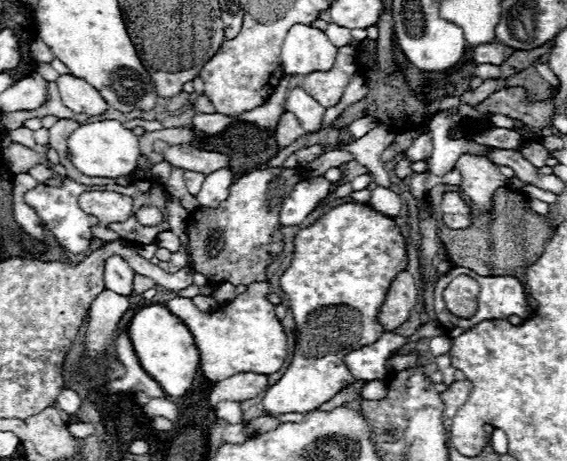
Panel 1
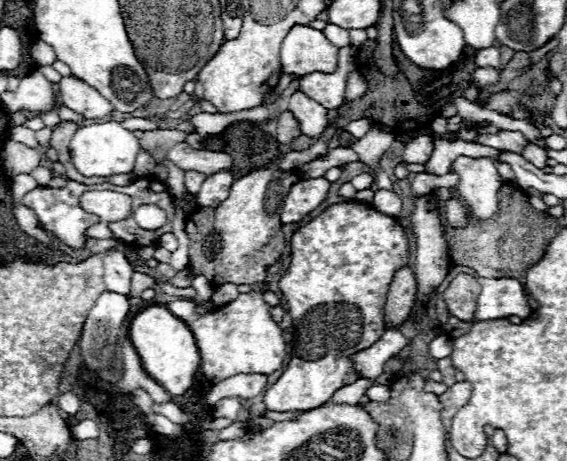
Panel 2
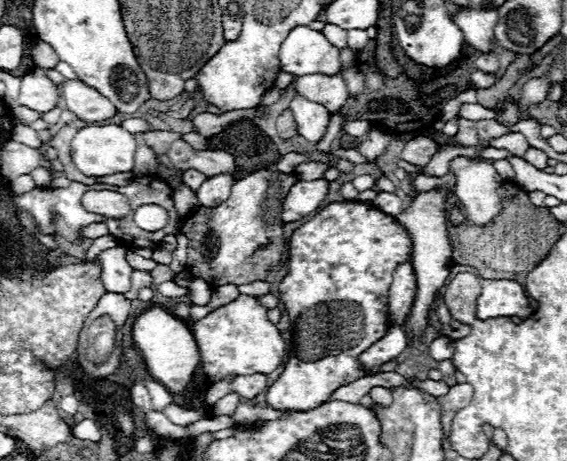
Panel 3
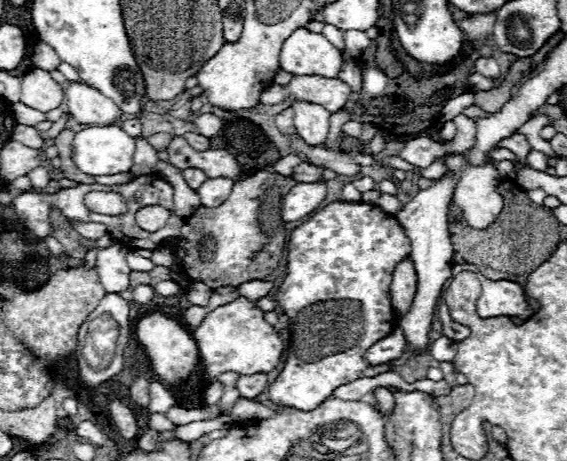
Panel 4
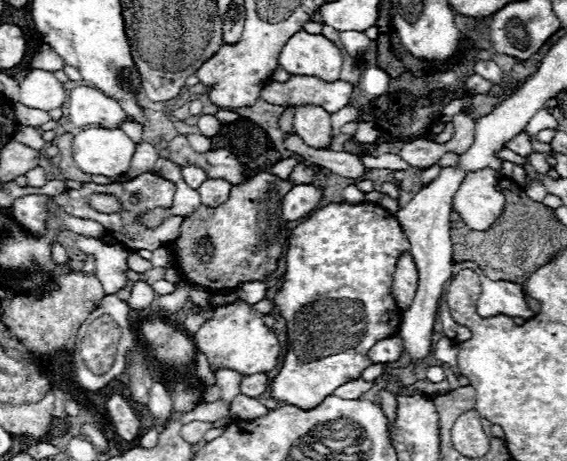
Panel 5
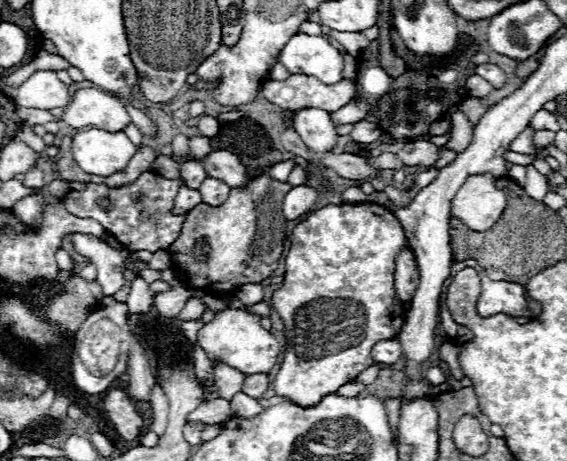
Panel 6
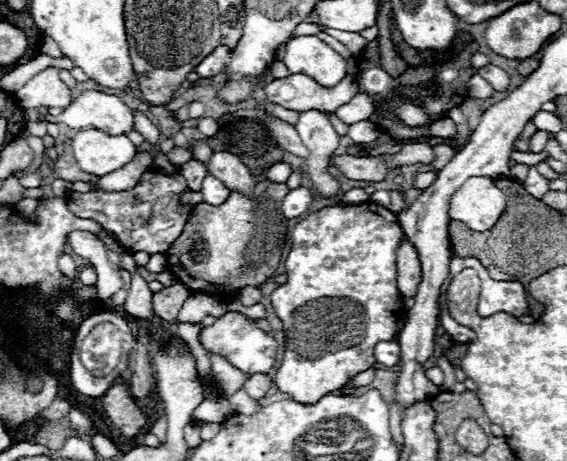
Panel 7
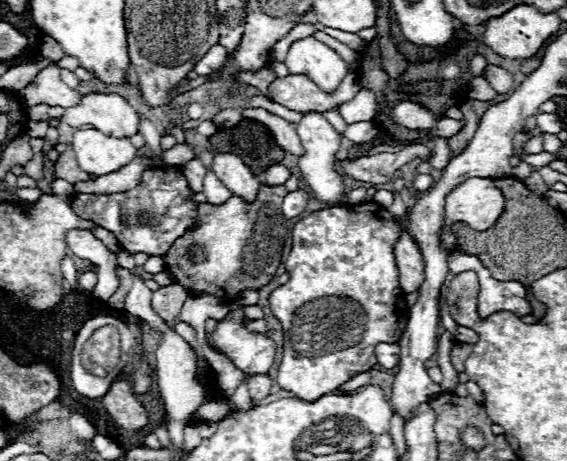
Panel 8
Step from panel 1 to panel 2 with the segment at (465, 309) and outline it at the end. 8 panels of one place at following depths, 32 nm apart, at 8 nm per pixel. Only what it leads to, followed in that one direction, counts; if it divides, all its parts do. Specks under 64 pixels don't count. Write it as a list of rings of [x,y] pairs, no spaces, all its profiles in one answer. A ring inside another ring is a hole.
[[[458,274],[444,290],[444,300],[452,316],[460,320],[472,320],[476,312],[476,286],[478,280],[468,274]]]

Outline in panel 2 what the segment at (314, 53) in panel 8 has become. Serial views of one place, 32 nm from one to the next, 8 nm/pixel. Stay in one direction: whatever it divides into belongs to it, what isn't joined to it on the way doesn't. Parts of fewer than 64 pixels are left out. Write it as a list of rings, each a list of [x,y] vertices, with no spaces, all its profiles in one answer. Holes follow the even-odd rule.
[[[294,26],[282,42],[280,62],[284,74],[304,76],[312,72],[334,72],[338,48],[328,42],[322,30]]]

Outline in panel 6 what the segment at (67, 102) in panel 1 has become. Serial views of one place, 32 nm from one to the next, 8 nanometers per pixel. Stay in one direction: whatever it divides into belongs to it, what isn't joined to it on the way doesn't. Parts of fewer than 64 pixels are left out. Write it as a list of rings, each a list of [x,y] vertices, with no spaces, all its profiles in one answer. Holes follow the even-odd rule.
[[[96,88],[74,90],[60,120],[70,124],[72,128],[96,126],[110,132],[122,130],[126,124],[130,124],[130,116],[124,110],[122,102]]]

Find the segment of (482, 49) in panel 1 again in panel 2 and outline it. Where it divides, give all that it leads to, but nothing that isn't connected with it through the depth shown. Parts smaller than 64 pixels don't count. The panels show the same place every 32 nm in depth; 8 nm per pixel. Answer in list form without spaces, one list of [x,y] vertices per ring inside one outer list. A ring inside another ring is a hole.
[[[490,46],[490,48],[480,48],[476,50],[476,66],[500,66],[500,48]]]

